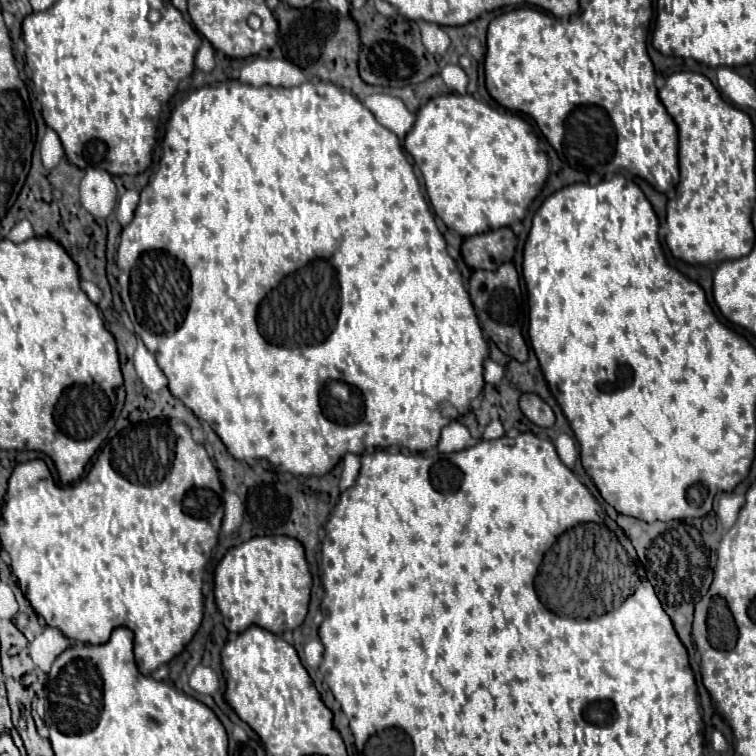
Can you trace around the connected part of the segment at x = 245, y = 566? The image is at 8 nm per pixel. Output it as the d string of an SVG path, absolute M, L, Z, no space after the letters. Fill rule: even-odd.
M256 536L230 548L214 570L214 598L224 626L238 634L248 626L260 626L272 634L298 628L308 612L312 578L304 548L288 536Z

